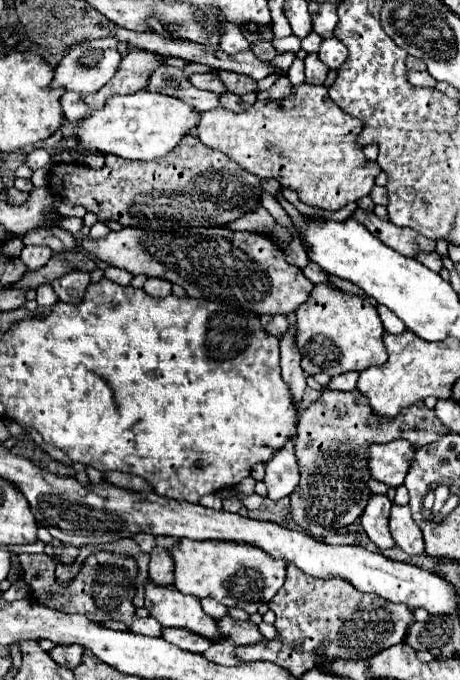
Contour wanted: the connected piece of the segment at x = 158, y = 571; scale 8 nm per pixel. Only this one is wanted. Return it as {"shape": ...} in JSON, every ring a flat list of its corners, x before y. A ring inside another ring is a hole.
{"shape":[[155,547,151,551,149,579,155,585,173,585,173,561,169,561,167,549]]}

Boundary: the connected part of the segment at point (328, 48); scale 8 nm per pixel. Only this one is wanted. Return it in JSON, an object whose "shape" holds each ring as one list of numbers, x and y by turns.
{"shape":[[337,37,323,39,321,49,319,49,319,59,321,59,329,69,339,69,339,67,343,65,343,61,347,59,347,47,345,47]]}

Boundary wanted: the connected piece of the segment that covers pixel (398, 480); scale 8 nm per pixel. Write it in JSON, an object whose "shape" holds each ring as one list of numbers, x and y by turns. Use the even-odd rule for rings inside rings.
{"shape":[[395,439,383,445,369,445,367,469,373,479,389,487,399,487,403,485,405,473,413,461,413,451,415,447,405,439]]}

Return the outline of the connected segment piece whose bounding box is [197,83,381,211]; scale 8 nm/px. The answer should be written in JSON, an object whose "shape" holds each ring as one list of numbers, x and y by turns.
{"shape":[[309,83,293,87,293,93,287,99,255,101,243,113,233,113,225,109,205,111,201,113,201,121,197,125,197,135,205,147,225,153,239,167,261,179,277,179,281,187,293,189,303,203,329,211,337,211,347,203,369,195,369,191,375,187,375,177,381,173,381,167,377,163,369,163,361,147,357,145,359,131,361,121,343,113,331,101,327,87]]}

